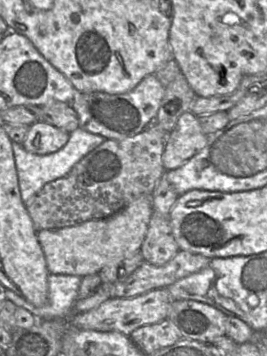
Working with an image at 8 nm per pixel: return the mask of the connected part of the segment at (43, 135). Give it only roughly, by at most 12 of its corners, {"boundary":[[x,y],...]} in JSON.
{"boundary":[[39,121],[22,146],[46,155],[61,149],[70,133]]}

